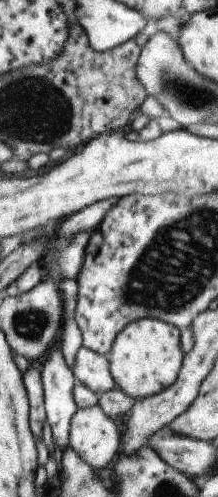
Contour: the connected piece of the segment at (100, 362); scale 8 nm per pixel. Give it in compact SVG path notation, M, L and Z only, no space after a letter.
M83 344L75 356L72 370L77 382L84 383L99 395L118 387L113 379L109 356L94 352Z

